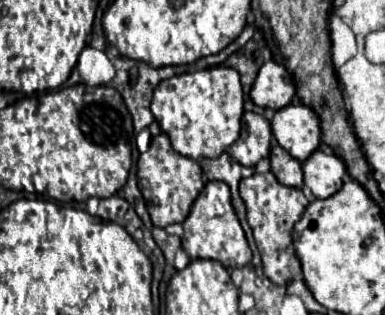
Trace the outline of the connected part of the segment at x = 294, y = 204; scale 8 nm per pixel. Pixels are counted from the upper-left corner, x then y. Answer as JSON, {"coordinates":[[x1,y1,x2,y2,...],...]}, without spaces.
{"coordinates":[[255,172,253,176,243,178,239,182,239,194,245,202,247,222,253,230,255,244,261,252,265,276,275,284,287,284,291,278,301,274,299,260,291,246,291,230,295,220,299,220,299,216,303,214,303,208,309,204,309,200,305,198,301,188,291,188,281,184,271,172,265,174]]}

